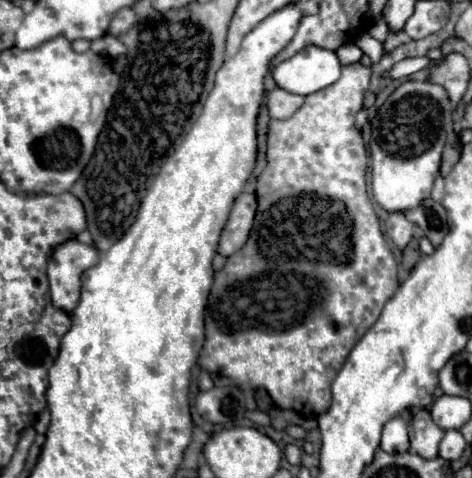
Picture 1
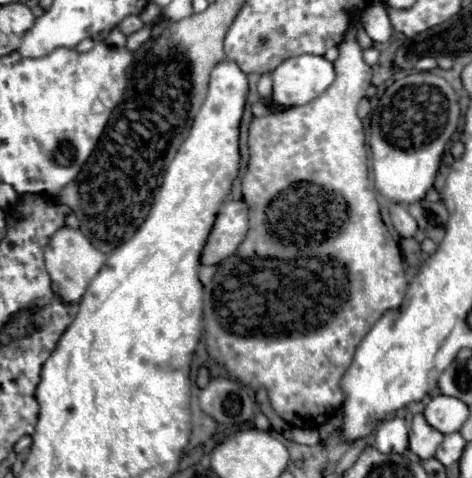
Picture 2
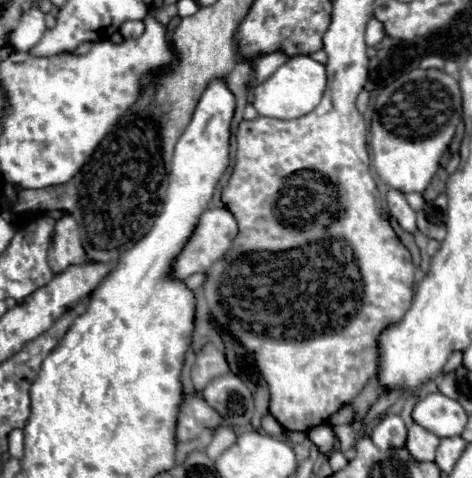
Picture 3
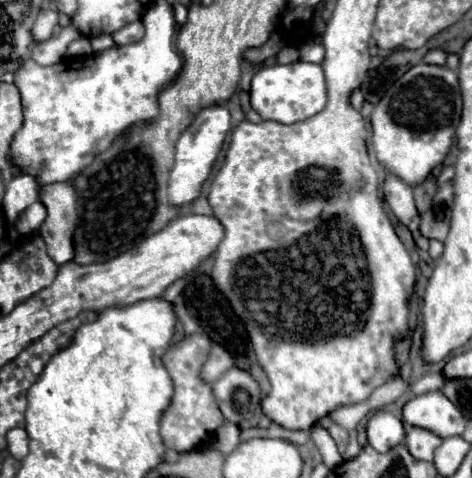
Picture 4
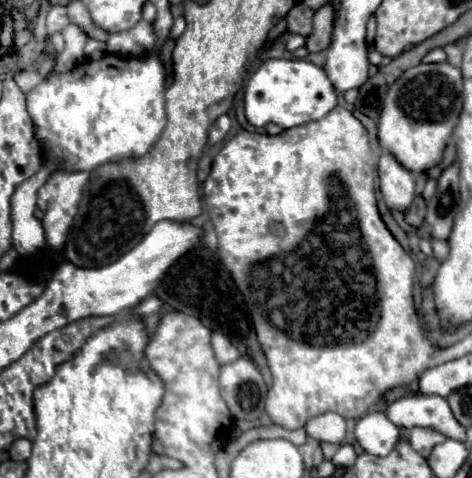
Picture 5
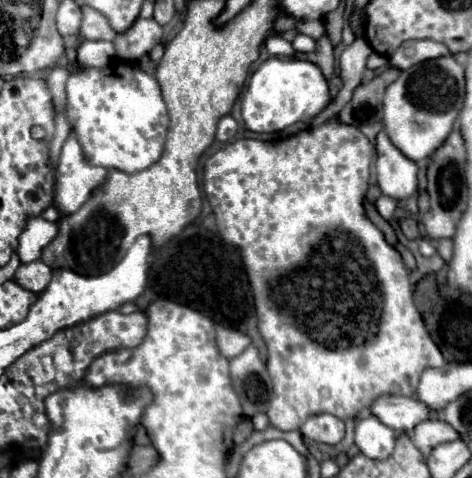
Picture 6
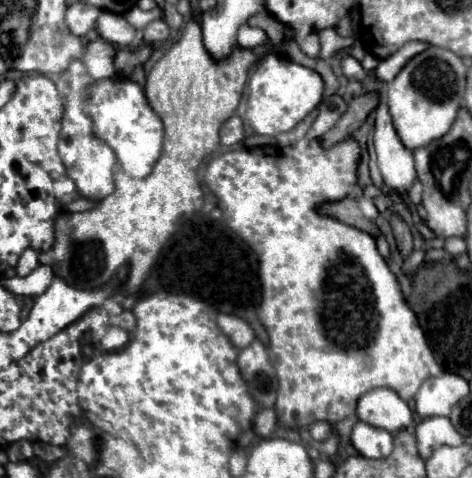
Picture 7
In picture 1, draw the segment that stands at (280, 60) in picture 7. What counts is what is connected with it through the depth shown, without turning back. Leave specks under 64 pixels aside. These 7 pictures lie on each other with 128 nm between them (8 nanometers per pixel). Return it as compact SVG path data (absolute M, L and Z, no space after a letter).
M304 48L304 52L282 62L272 76L282 90L308 96L334 84L340 78L340 70L342 64L332 50Z

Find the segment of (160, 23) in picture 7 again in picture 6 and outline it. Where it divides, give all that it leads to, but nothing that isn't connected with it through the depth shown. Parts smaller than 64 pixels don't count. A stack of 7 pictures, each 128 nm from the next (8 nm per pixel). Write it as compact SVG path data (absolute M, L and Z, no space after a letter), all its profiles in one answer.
M136 18L128 32L120 34L114 44L120 58L140 60L152 46L162 40L162 26L154 18Z

